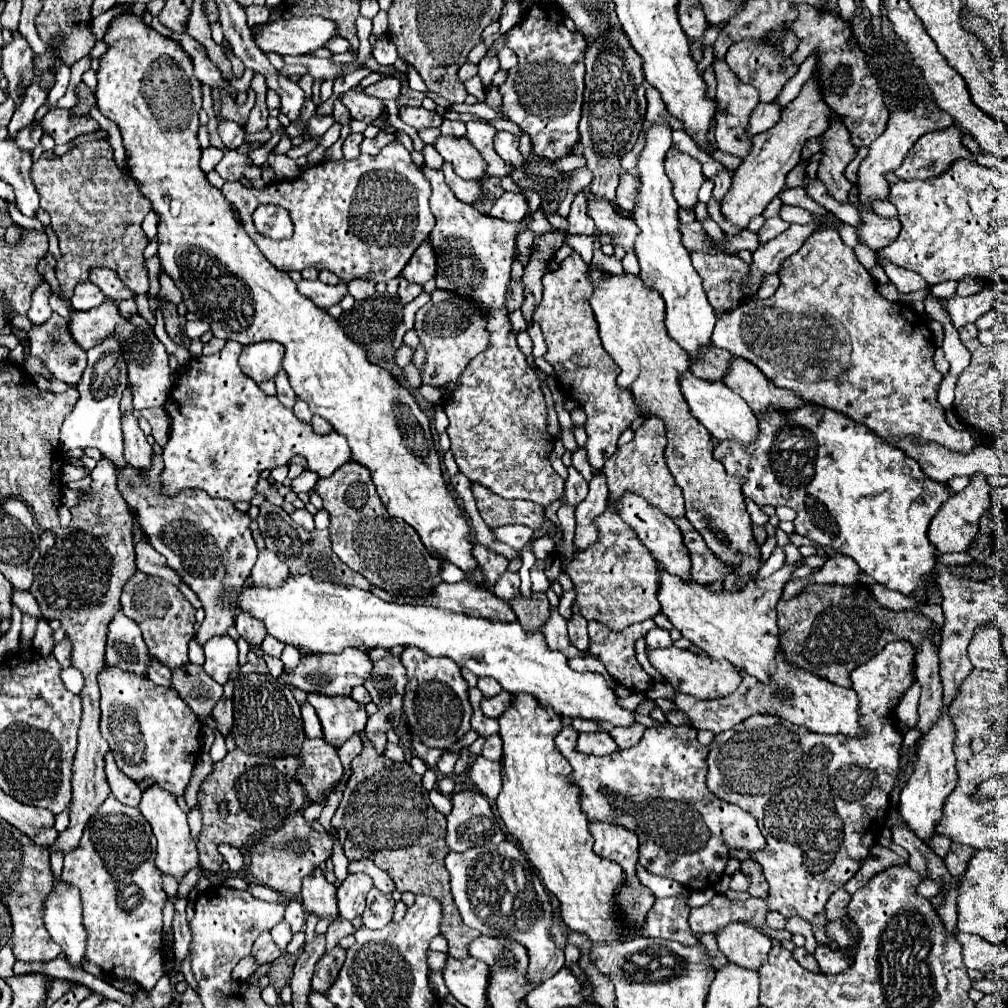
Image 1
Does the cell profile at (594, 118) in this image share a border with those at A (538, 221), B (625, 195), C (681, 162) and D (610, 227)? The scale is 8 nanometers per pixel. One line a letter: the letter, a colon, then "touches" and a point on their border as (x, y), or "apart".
A: apart
B: touches (619, 182)
C: apart
D: touches (596, 198)

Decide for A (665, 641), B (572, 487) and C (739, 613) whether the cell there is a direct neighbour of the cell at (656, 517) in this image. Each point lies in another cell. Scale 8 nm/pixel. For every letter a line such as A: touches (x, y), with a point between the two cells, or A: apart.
A: apart
B: apart
C: touches (675, 575)

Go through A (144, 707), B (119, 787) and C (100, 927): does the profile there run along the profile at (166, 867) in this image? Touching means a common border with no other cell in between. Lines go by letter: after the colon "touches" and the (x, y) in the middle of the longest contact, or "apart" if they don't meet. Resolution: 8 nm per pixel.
A: touches (166, 790)
B: touches (141, 798)
C: touches (154, 839)

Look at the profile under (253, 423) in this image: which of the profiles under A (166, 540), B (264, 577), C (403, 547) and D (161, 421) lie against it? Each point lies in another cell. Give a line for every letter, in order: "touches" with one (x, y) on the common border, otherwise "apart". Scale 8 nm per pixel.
A: touches (203, 491)
B: apart
C: touches (335, 470)
D: touches (169, 428)

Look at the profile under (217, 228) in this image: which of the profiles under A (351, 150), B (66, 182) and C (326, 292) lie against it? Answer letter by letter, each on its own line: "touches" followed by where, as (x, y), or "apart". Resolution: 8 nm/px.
A: apart
B: touches (141, 191)
C: touches (309, 298)

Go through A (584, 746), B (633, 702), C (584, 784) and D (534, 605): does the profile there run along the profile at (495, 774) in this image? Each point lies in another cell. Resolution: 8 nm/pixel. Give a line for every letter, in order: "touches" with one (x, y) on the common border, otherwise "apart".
A: apart
B: apart
C: apart
D: apart

